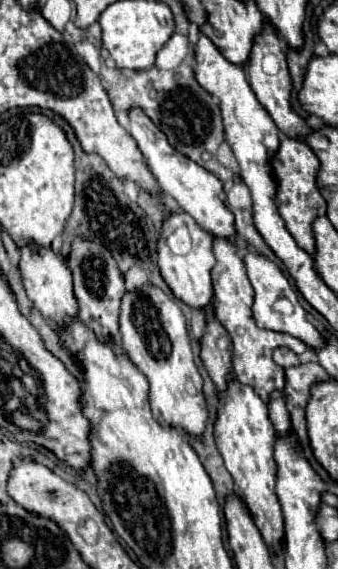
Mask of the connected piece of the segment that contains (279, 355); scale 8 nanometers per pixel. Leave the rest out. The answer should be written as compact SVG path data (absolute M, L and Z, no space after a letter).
M277 348L273 352L273 360L283 366L283 368L291 368L291 366L297 366L299 364L299 358L295 352L291 352L289 348Z

